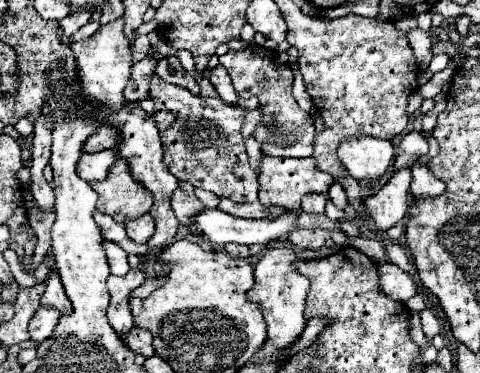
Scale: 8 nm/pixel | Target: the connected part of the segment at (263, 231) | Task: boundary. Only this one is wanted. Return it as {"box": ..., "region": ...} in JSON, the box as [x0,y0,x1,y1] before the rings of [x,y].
{"box":[197,210,299,244],"region":[[[203,210],[201,216],[197,216],[197,228],[213,242],[213,244],[269,244],[279,240],[281,236],[295,230],[299,212],[283,212],[277,218],[259,218],[259,220],[247,220],[247,218],[235,218],[221,210]]]}

